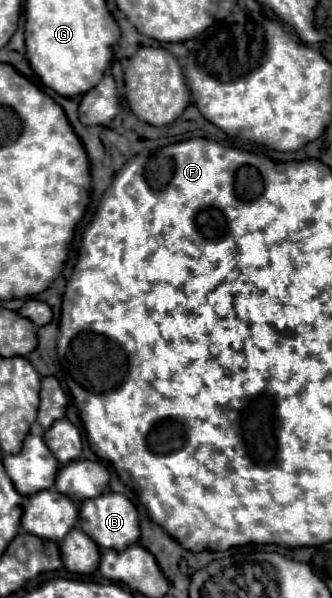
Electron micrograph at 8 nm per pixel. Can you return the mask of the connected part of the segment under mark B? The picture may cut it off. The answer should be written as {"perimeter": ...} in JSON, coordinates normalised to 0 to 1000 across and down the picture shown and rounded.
{"perimeter":[[[313,824],[307,831],[289,831],[283,838],[253,838],[241,848],[241,885],[289,905],[307,918],[380,918],[380,911],[404,911],[422,898],[416,881],[416,855],[404,841],[361,824]]]}

